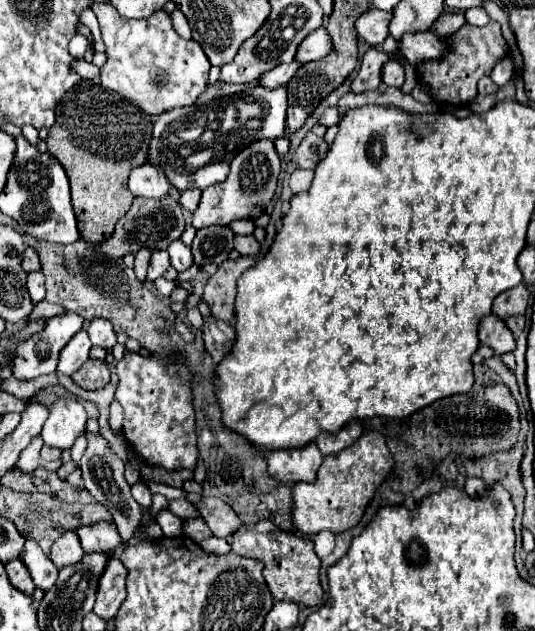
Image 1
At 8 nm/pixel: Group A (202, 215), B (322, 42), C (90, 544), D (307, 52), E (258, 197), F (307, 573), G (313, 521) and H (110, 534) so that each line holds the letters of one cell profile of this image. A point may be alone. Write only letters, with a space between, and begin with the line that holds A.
A E
B D
C H
F
G

